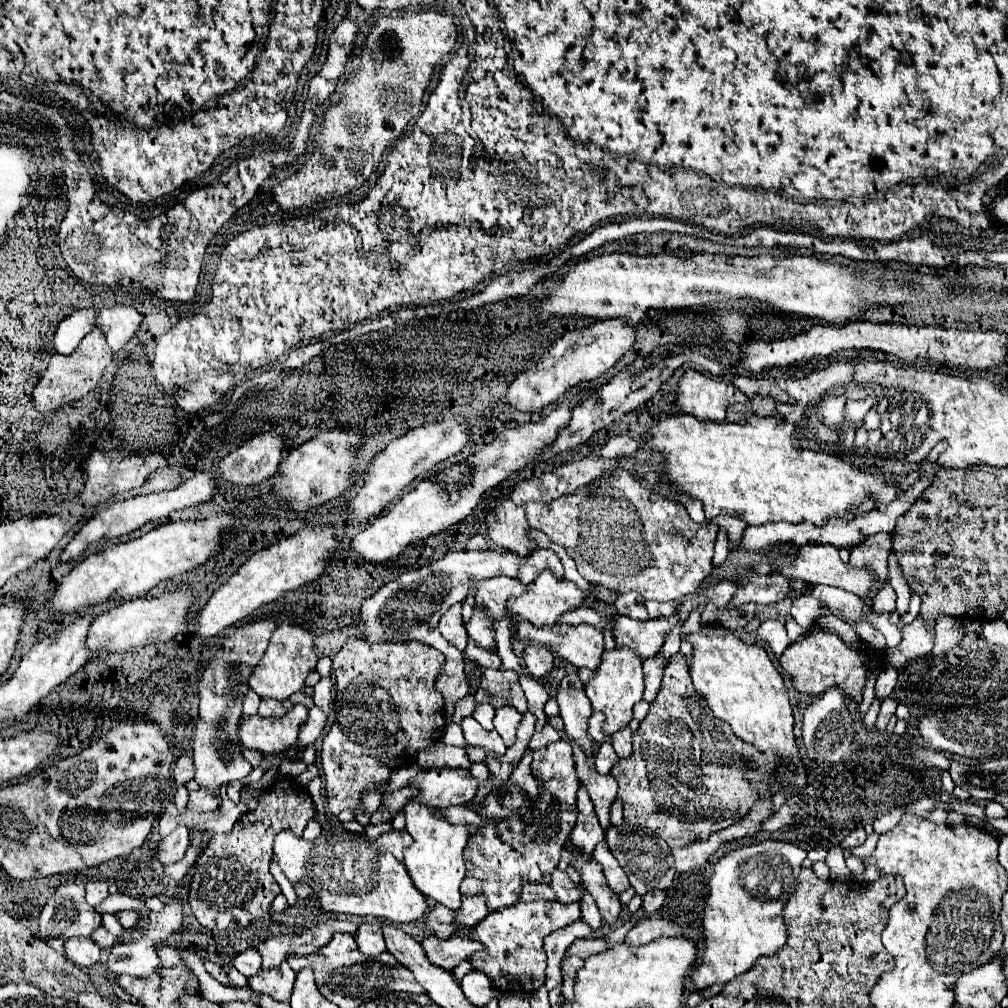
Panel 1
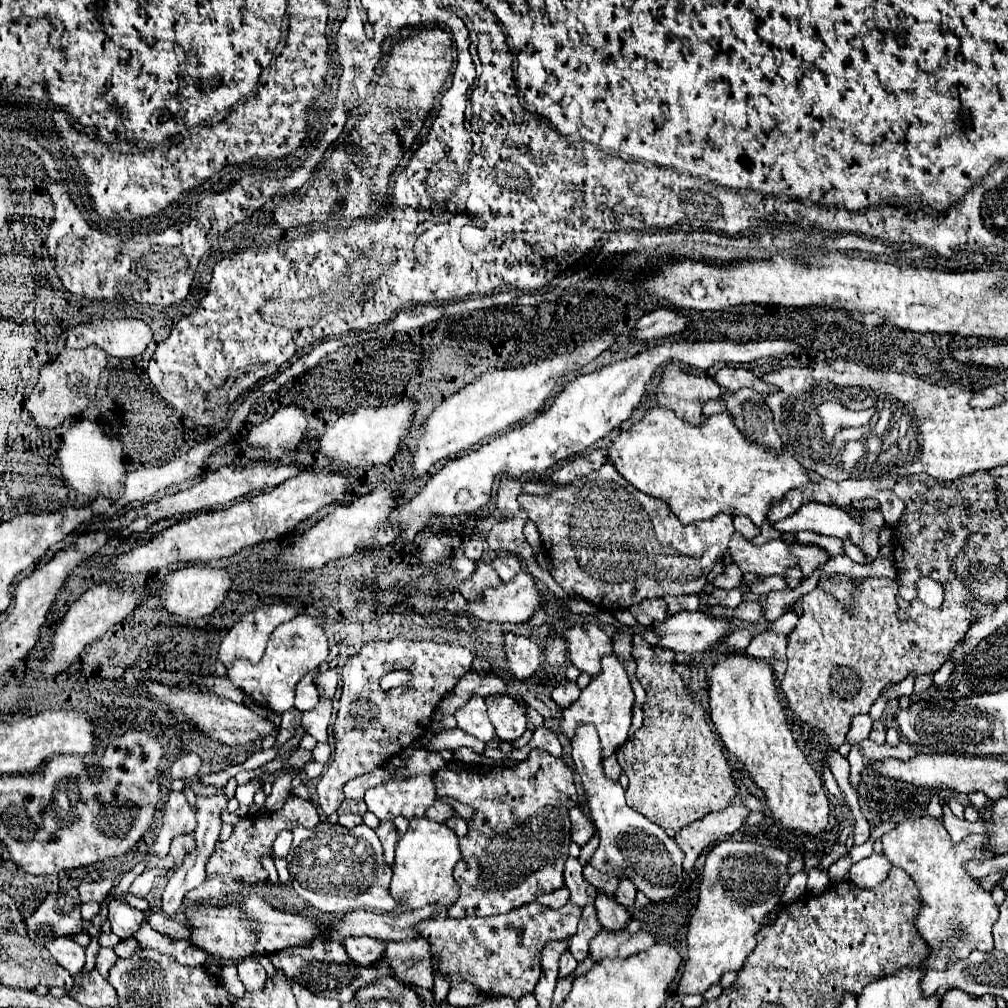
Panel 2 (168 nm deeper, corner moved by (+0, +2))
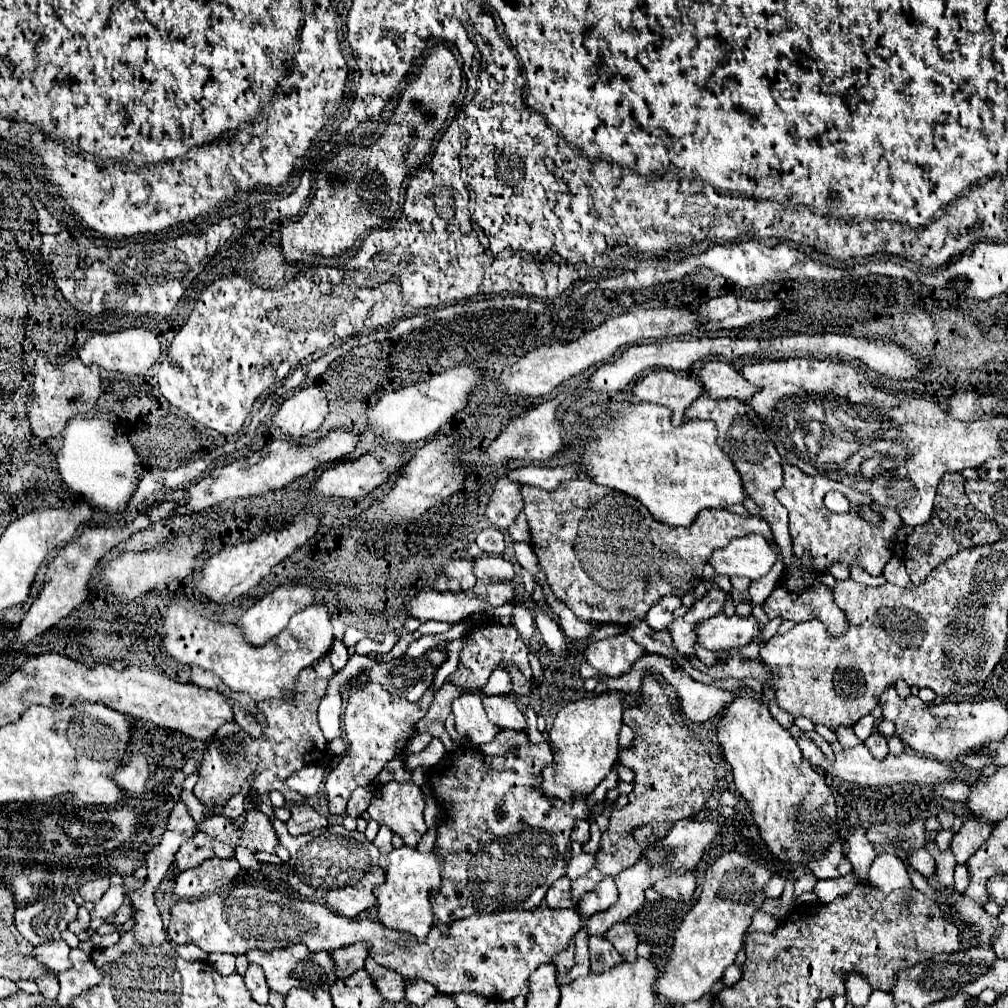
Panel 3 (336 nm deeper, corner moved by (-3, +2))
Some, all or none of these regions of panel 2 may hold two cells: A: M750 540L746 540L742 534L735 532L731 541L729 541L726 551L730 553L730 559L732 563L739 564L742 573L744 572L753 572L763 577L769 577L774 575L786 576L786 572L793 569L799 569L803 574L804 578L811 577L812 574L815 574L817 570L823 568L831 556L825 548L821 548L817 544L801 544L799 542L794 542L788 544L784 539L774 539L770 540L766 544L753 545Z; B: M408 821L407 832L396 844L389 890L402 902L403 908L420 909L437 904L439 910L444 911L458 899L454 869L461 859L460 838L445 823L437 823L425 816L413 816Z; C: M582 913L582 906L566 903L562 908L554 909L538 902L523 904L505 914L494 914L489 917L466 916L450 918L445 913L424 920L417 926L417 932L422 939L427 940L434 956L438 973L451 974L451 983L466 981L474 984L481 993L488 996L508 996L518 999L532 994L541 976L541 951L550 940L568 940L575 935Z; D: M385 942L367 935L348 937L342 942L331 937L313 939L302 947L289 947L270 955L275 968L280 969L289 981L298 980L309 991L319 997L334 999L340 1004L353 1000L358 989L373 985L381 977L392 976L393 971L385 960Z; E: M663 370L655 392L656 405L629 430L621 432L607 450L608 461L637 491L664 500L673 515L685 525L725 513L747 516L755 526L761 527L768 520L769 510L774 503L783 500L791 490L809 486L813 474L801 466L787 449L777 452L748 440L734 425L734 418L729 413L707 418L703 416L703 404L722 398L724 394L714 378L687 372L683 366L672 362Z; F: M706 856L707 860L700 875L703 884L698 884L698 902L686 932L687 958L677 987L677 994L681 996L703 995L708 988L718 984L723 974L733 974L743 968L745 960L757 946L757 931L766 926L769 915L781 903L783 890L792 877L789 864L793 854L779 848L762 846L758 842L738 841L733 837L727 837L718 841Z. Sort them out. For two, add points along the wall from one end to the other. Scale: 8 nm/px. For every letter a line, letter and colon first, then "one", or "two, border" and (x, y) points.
A: one
B: one
C: one
D: two, border (342, 942), (346, 954), (354, 962), (369, 964), (383, 957)
E: two, border (656, 404), (668, 407), (677, 416), (695, 425), (706, 418)
F: one

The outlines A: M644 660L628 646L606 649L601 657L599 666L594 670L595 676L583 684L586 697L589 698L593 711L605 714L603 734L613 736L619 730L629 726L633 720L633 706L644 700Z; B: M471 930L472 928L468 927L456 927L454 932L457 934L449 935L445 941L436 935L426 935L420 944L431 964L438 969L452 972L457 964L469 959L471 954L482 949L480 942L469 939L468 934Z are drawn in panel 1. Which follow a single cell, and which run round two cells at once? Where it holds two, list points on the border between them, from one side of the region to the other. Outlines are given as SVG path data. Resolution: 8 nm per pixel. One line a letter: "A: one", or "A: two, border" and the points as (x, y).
A: one
B: one

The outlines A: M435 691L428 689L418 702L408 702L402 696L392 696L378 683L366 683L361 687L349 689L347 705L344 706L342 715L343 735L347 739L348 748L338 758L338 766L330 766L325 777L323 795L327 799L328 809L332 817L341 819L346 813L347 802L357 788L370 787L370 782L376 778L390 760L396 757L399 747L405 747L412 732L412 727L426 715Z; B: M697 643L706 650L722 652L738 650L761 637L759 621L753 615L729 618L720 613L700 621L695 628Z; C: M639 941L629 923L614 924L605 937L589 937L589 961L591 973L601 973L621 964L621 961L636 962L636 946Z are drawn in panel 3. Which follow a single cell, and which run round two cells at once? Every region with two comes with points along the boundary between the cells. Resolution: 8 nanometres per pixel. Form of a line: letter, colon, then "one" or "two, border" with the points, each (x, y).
A: one
B: one
C: two, border (605, 936), (614, 948), (622, 959)

